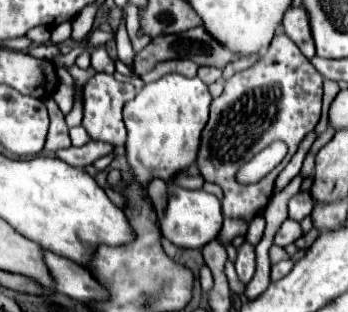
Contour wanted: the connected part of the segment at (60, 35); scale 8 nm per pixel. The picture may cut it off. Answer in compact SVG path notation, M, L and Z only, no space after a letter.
M63 22L63 24L57 24L53 30L51 30L51 42L53 44L61 44L61 42L65 42L67 38L69 38L69 34L71 34L71 26L69 26L71 22Z

